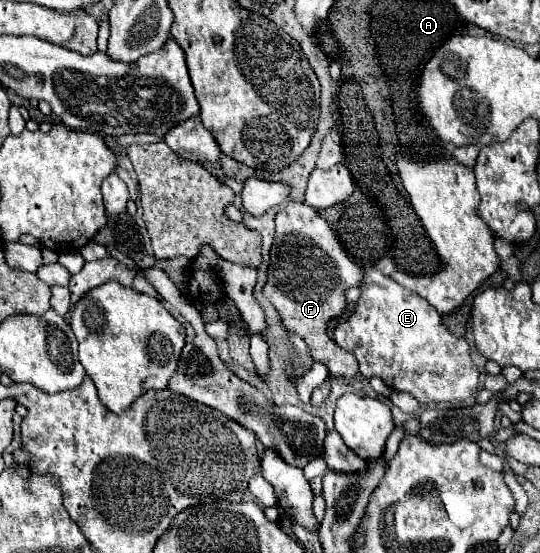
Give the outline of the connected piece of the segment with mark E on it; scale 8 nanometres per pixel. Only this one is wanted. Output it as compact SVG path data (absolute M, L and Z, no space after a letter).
M365 271L365 281L361 287L363 295L357 301L355 313L349 317L349 321L339 323L335 329L335 343L357 357L363 377L379 377L385 381L385 385L411 393L423 405L439 401L463 401L477 393L479 369L471 361L469 343L461 337L451 335L447 327L441 327L441 317L433 305L429 305L417 293L401 287L381 271Z

